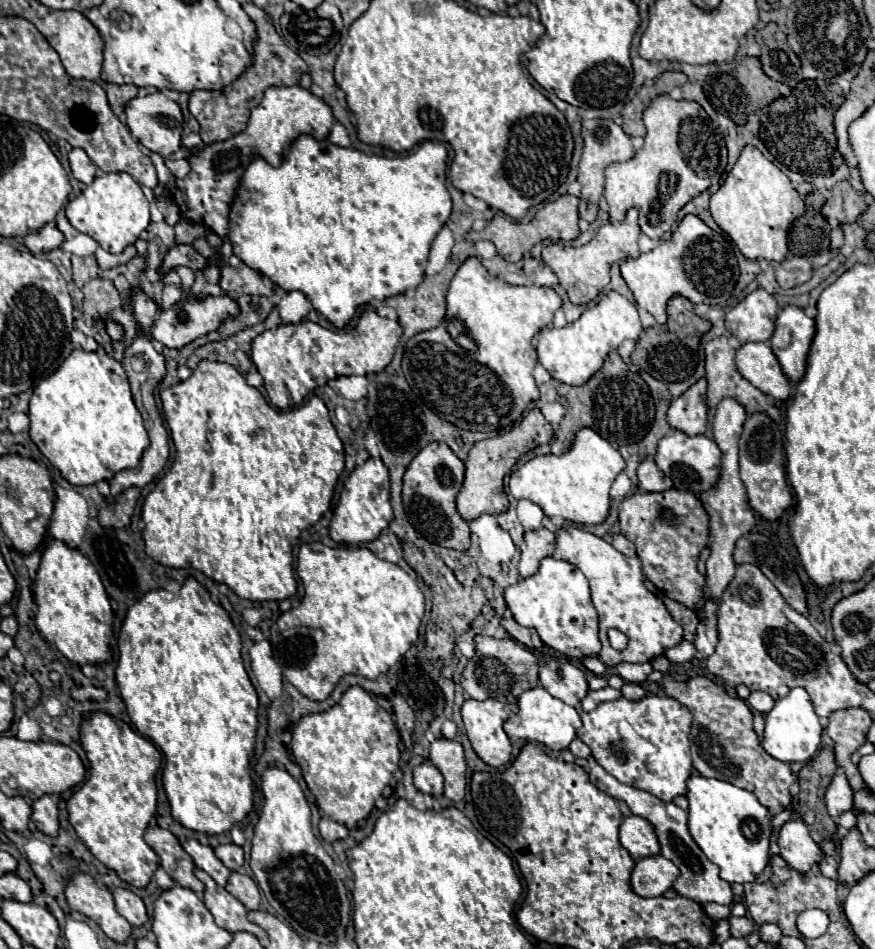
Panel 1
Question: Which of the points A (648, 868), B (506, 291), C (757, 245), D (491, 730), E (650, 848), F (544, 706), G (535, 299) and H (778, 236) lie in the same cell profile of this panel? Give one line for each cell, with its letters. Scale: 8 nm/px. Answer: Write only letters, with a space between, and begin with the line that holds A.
A
B G
C H
D
E
F

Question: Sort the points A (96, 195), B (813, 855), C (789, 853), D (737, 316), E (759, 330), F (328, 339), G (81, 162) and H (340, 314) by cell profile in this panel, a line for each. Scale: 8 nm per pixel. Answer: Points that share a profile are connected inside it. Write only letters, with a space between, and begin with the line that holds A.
A
B C
D E
F
G
H

